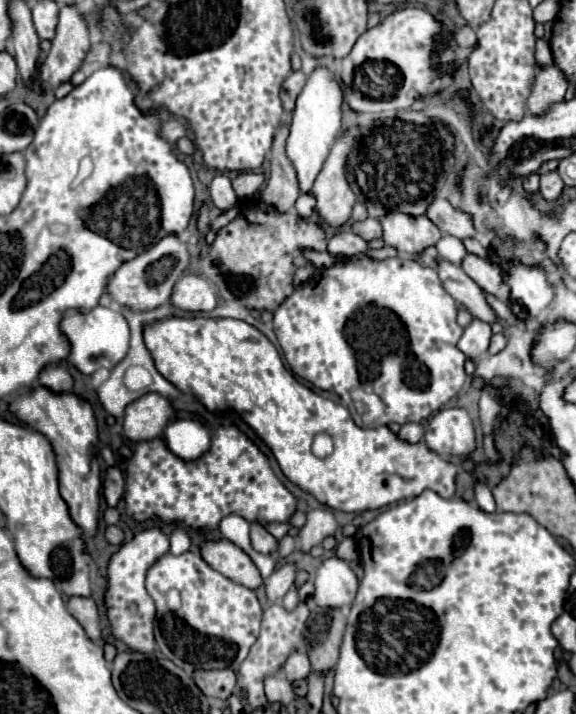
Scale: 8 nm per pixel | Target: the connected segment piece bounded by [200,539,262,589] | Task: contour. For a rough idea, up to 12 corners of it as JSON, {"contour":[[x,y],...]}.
{"contour":[[228,539],[204,541],[212,569],[248,589],[262,585],[252,559]]}

